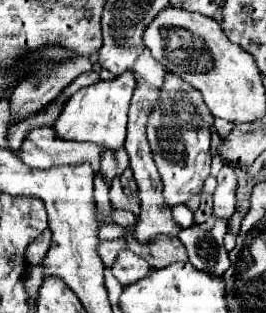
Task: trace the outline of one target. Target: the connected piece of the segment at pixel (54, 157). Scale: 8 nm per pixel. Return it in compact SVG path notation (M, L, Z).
M35 128L25 138L25 148L21 148L21 160L31 160L35 168L51 168L51 166L77 166L89 162L99 174L103 150L91 142L63 142L55 138L53 128Z

